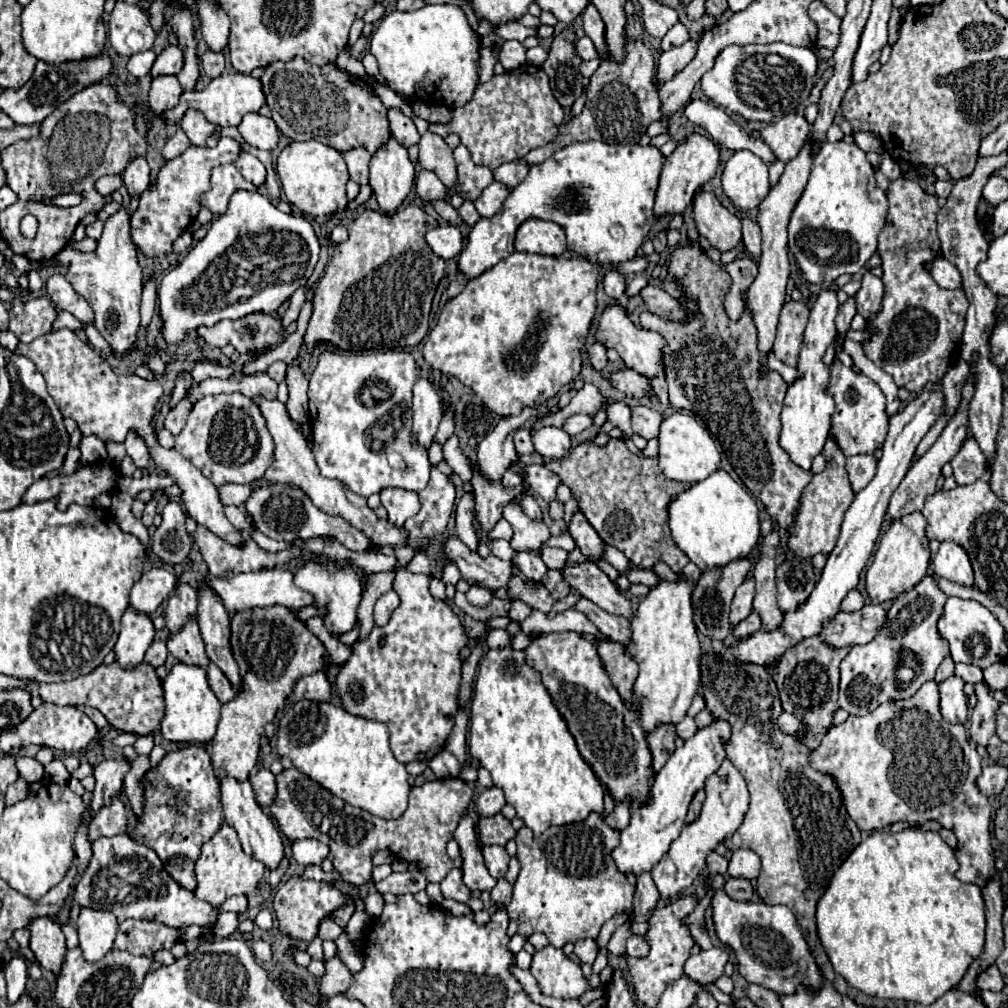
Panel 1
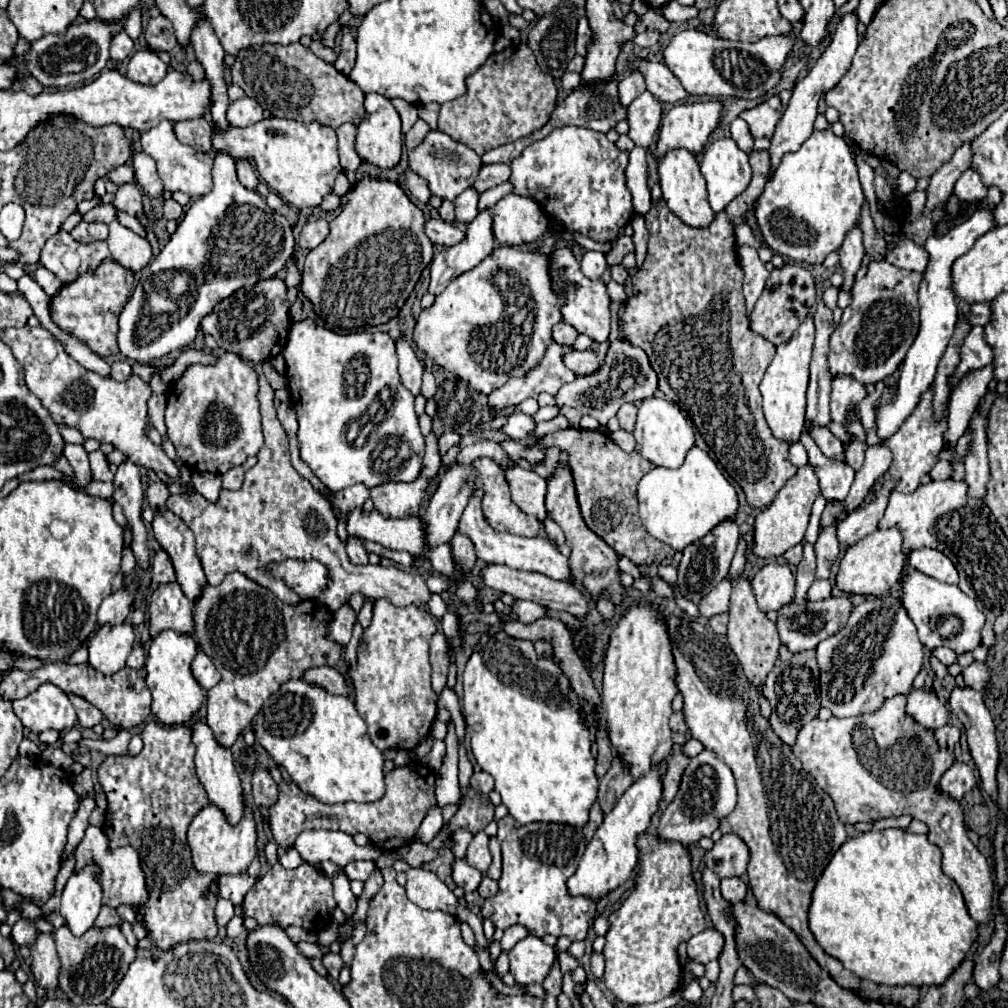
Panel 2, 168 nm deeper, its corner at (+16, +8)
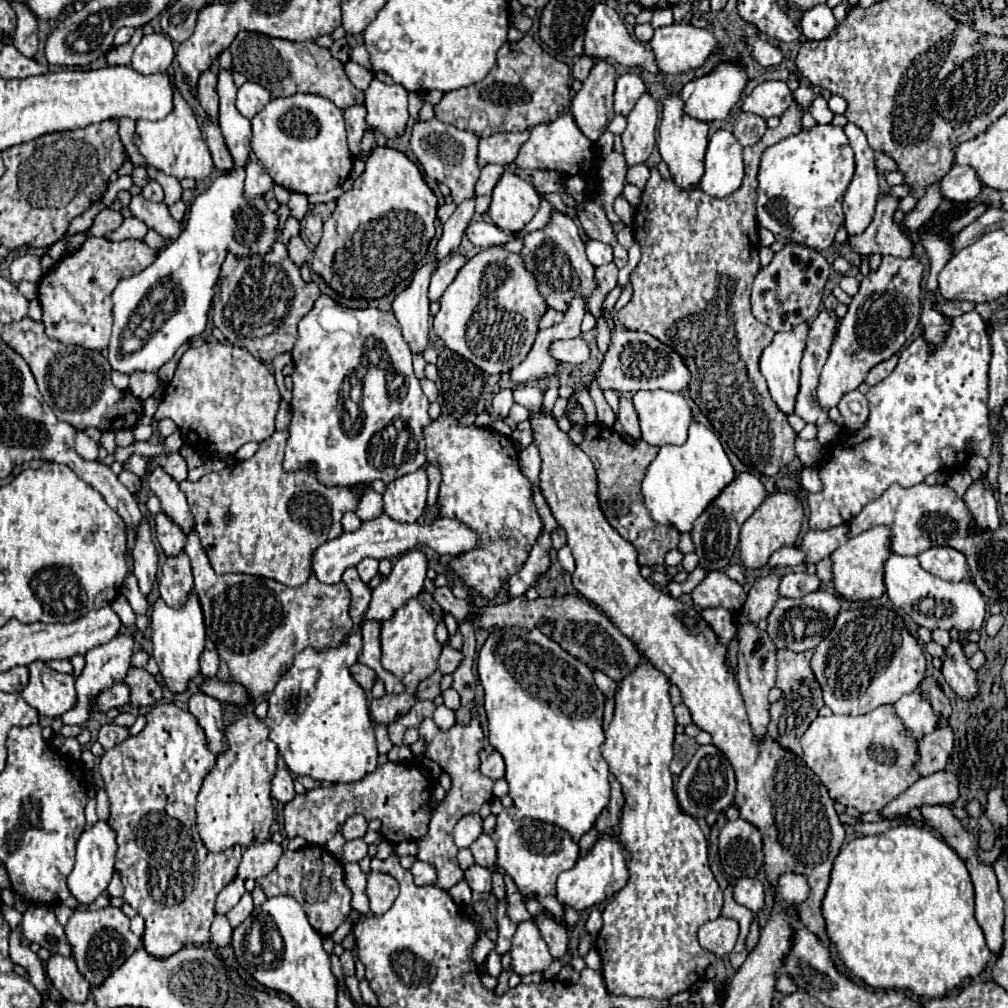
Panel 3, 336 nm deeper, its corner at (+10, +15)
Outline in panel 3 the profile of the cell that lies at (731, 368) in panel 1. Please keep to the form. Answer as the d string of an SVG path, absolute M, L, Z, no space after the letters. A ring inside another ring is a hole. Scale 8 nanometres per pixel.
M792 101L790 107L782 113L780 117L780 125L776 129L766 129L764 137L756 143L756 145L750 145L750 147L744 147L744 181L740 185L738 191L734 191L730 197L724 197L724 199L714 199L710 195L706 195L702 189L698 187L690 187L690 189L682 189L678 187L672 179L662 179L658 169L650 169L650 179L642 191L642 199L640 199L640 205L636 207L634 211L634 223L632 223L632 231L634 231L634 239L640 243L640 249L642 249L642 259L640 263L636 265L636 269L632 271L630 275L630 283L632 283L632 299L618 311L618 323L626 329L632 329L632 331L646 331L650 335L654 335L656 339L660 339L662 343L674 347L676 351L682 353L684 361L690 365L690 371L692 371L692 383L690 383L690 397L694 399L694 403L700 407L700 411L712 421L716 433L720 435L720 439L740 457L742 463L746 463L752 471L758 471L758 473L764 473L764 475L770 475L770 477L776 477L782 469L788 467L788 463L792 463L794 459L794 439L796 439L796 431L788 425L786 421L786 415L778 409L778 405L774 403L774 399L770 397L768 393L768 387L766 387L766 379L762 377L760 369L758 369L758 357L762 355L762 349L766 345L770 345L772 337L774 337L774 331L760 323L752 311L750 311L750 285L754 281L754 273L760 271L760 257L758 257L758 249L760 249L760 239L758 239L758 221L756 221L756 193L754 193L754 185L756 185L756 173L758 173L758 165L760 165L760 157L764 153L766 147L790 137L790 135L796 135L802 131L802 107L798 105L798 101Z

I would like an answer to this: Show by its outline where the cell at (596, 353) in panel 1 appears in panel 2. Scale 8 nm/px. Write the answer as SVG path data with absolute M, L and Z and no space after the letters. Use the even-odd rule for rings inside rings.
M566 322L556 324L556 328L552 330L552 334L554 334L554 342L558 342L562 346L568 346L568 348L572 348L574 340L578 338L578 332L570 324L566 324Z

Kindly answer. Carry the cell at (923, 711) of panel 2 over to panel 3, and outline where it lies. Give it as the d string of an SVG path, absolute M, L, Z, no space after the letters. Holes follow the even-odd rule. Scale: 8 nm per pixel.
M918 691L900 697L894 703L894 713L902 719L906 731L916 741L920 741L924 735L932 733L938 723L938 713Z

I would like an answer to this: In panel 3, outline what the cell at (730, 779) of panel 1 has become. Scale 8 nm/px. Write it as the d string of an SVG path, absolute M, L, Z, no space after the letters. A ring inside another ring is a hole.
M702 745L694 753L690 763L684 767L684 771L680 773L676 795L678 795L680 807L686 813L690 813L692 817L706 817L710 811L718 813L726 809L734 799L734 791L736 791L736 777L726 755L714 745Z

